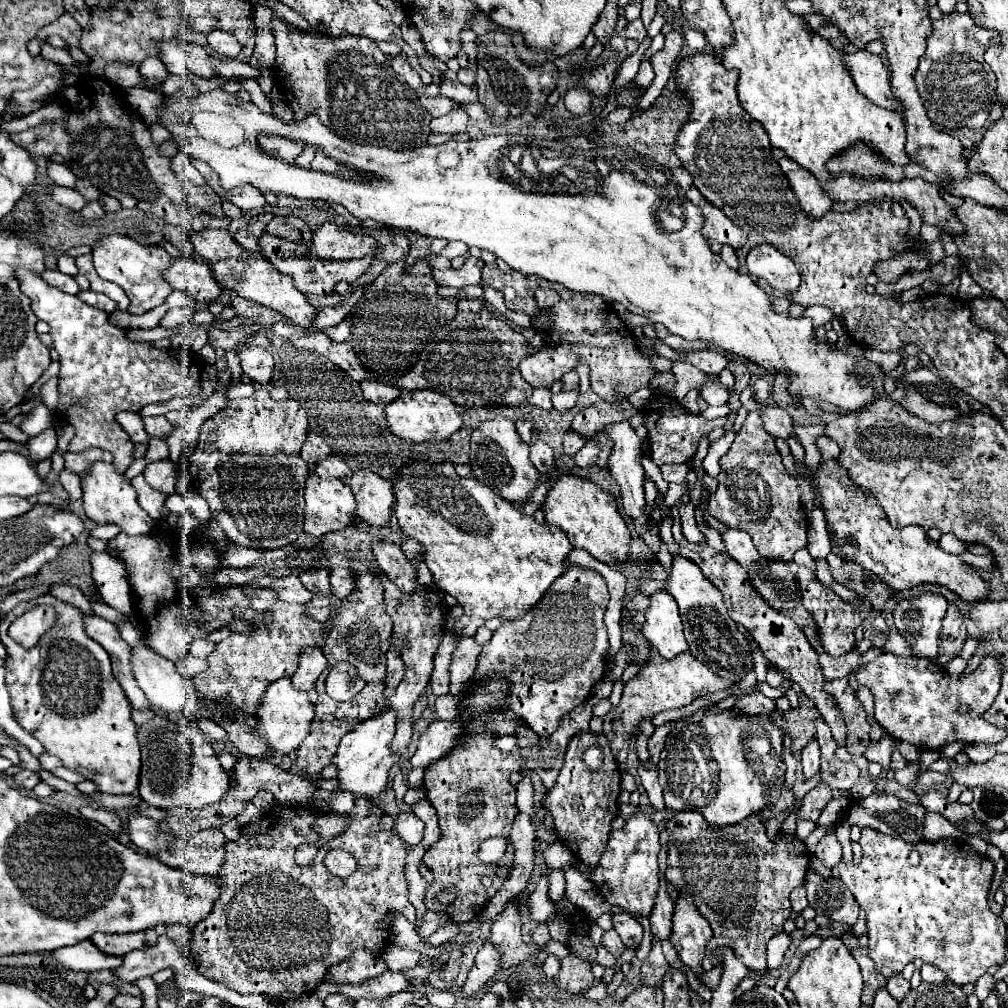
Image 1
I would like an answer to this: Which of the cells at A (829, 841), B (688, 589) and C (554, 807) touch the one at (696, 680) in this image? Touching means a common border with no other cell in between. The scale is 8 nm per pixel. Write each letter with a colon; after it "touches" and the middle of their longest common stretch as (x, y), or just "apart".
A: apart
B: touches (706, 665)
C: touches (610, 746)

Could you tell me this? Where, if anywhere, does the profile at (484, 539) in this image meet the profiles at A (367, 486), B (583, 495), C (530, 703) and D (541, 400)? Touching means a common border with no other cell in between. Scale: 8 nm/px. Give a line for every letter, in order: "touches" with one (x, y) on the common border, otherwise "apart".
A: touches (393, 494)
B: touches (563, 531)
C: touches (540, 597)
D: apart

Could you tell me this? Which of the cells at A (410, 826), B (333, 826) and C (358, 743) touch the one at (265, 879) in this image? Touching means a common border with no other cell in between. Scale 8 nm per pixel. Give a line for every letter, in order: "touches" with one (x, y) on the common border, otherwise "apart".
A: touches (400, 837)
B: touches (333, 836)
C: touches (365, 797)

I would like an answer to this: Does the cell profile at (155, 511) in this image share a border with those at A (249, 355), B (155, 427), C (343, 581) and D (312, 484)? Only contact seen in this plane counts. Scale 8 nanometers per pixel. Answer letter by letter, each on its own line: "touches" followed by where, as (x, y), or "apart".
A: apart
B: apart
C: apart
D: apart

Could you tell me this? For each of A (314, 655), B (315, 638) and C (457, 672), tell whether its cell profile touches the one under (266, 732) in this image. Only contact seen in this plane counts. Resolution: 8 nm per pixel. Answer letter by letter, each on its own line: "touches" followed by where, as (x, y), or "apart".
A: touches (297, 688)
B: touches (267, 690)
C: apart

